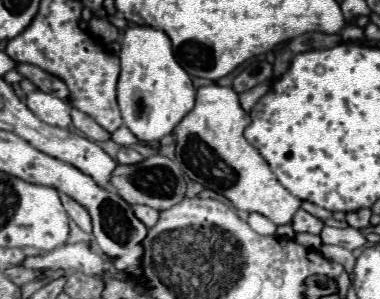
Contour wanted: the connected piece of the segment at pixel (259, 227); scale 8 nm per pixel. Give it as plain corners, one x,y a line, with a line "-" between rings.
252,212
250,218
248,218
248,224
252,230
256,230
258,234
274,234
276,232
276,224
272,220
268,220
266,216
262,214
256,214

